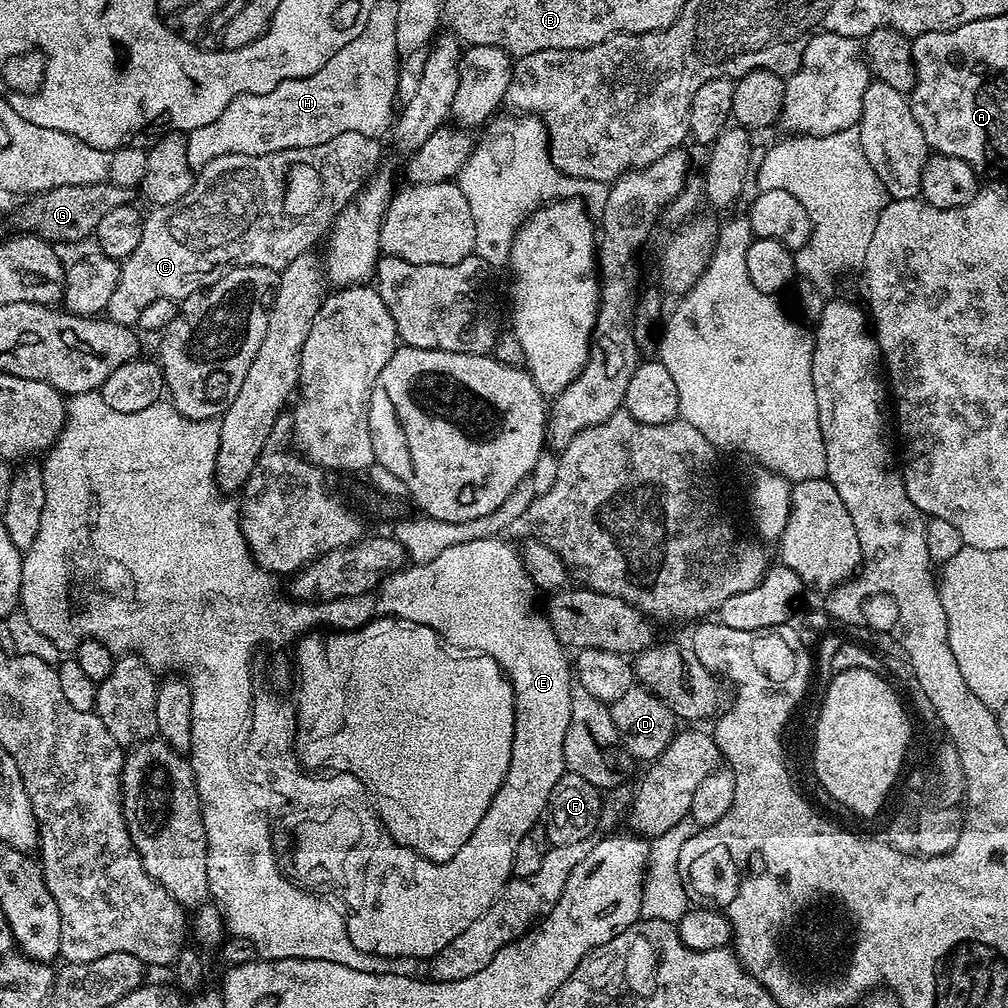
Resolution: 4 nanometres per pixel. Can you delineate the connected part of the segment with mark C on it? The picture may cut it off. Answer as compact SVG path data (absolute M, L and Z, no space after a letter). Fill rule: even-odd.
M226 154L214 158L195 173L192 188L173 204L162 204L151 209L144 217L142 239L134 254L120 264L120 278L106 309L107 319L115 324L135 325L140 312L158 298L170 298L181 302L188 295L218 283L235 268L271 268L282 270L294 258L309 251L312 243L322 236L324 228L320 218L302 217L299 220L286 216L282 208L285 177L276 170L264 176L256 176L258 156Z

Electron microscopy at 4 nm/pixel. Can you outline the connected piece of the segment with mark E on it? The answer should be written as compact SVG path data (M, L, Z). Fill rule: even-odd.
M485 538L475 540L474 542L462 542L462 546L450 546L450 550L445 550L444 553L438 554L438 558L434 558L425 564L412 564L405 566L392 576L384 579L384 583L378 589L378 597L380 596L380 612L385 616L398 616L401 620L409 620L410 622L418 622L419 624L430 626L439 632L440 639L453 653L463 654L462 652L476 651L484 652L485 665L493 664L498 666L499 673L502 674L502 679L508 686L508 692L511 697L512 708L512 733L509 743L508 762L505 764L504 773L500 776L500 783L496 784L495 792L488 797L488 802L484 806L484 811L479 814L479 820L472 826L472 832L464 837L460 845L456 849L450 850L445 854L448 857L448 866L432 866L428 862L420 862L418 858L414 858L408 852L398 850L398 846L390 848L388 842L388 856L386 856L386 848L382 852L382 846L378 846L378 851L384 856L372 856L372 865L368 868L368 888L366 890L366 907L364 912L360 912L360 916L356 916L356 920L352 920L352 936L356 940L356 944L360 944L361 948L372 948L372 952L398 952L403 958L409 956L425 956L431 958L436 953L442 951L450 942L454 942L454 938L458 938L458 934L462 934L462 930L466 930L466 926L470 926L470 922L474 922L474 918L478 918L484 911L493 904L498 897L503 893L504 887L508 885L509 880L513 879L514 872L512 867L518 864L516 859L516 851L518 846L529 835L528 831L536 824L536 819L545 815L548 807L548 799L554 790L554 786L558 782L558 778L562 778L565 772L564 766L564 739L566 738L566 726L570 726L570 718L572 717L572 703L570 702L570 694L574 680L574 672L570 667L570 660L566 655L566 649L561 644L558 637L548 621L547 615L543 611L536 612L536 608L532 605L532 592L534 593L534 585L528 576L528 571L524 568L524 561L521 553L512 544L507 544L506 541L500 540L504 538Z

